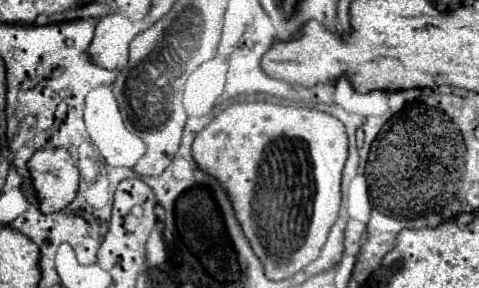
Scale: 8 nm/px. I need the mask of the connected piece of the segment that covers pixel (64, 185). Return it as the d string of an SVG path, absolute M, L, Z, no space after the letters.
M38 150L28 160L28 170L42 214L60 212L76 198L80 172L68 150Z

